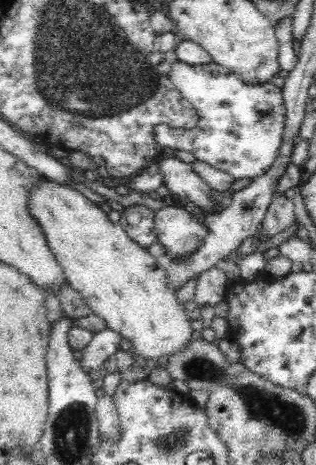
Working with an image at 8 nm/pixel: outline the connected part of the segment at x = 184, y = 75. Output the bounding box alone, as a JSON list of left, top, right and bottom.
[155,50,285,179]

